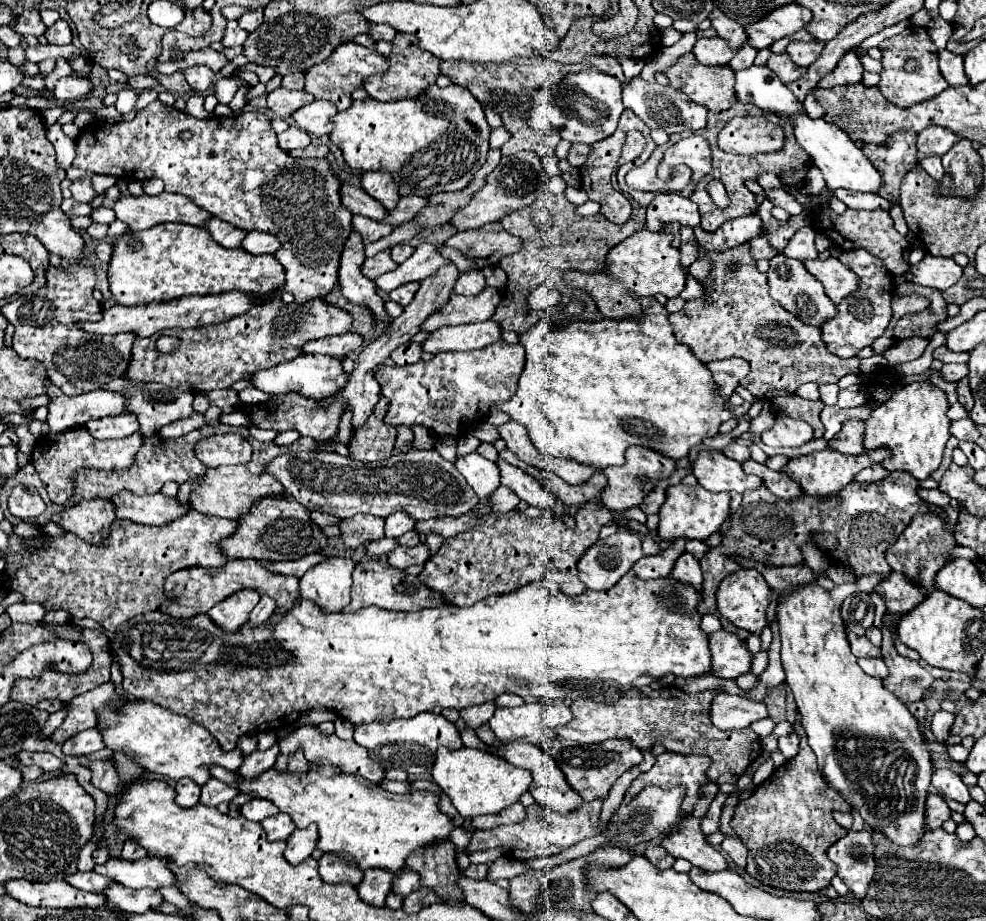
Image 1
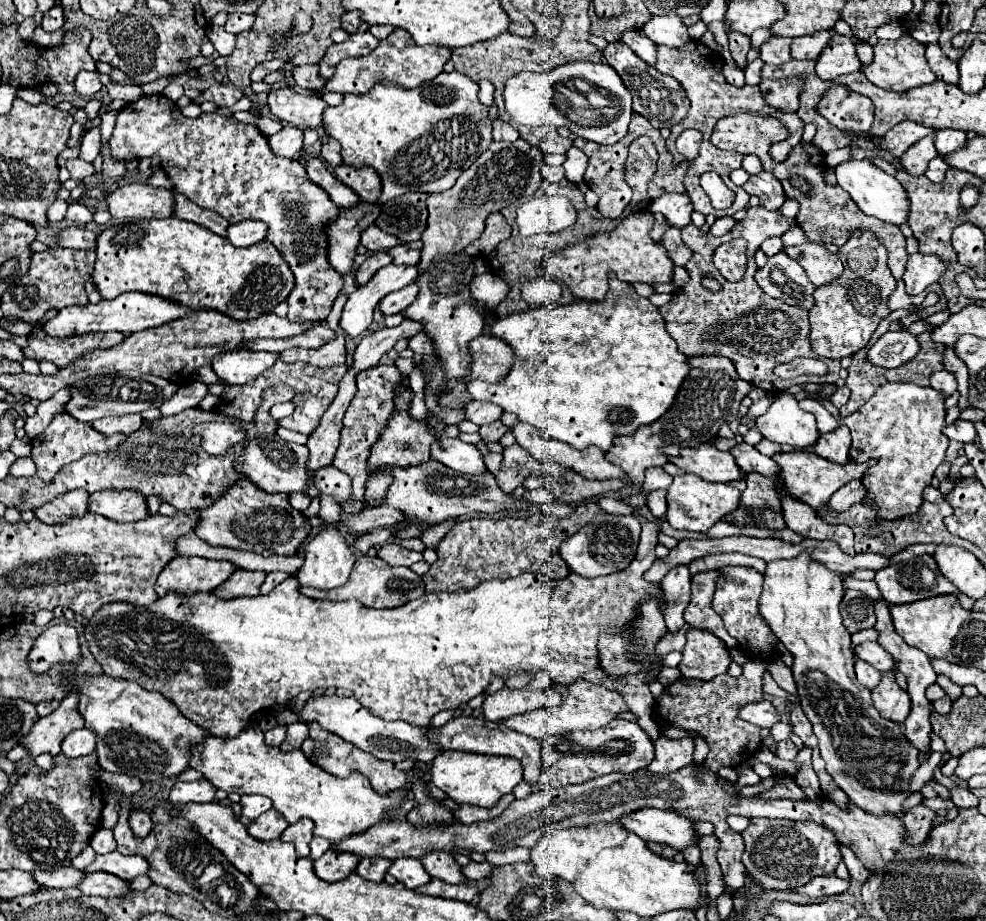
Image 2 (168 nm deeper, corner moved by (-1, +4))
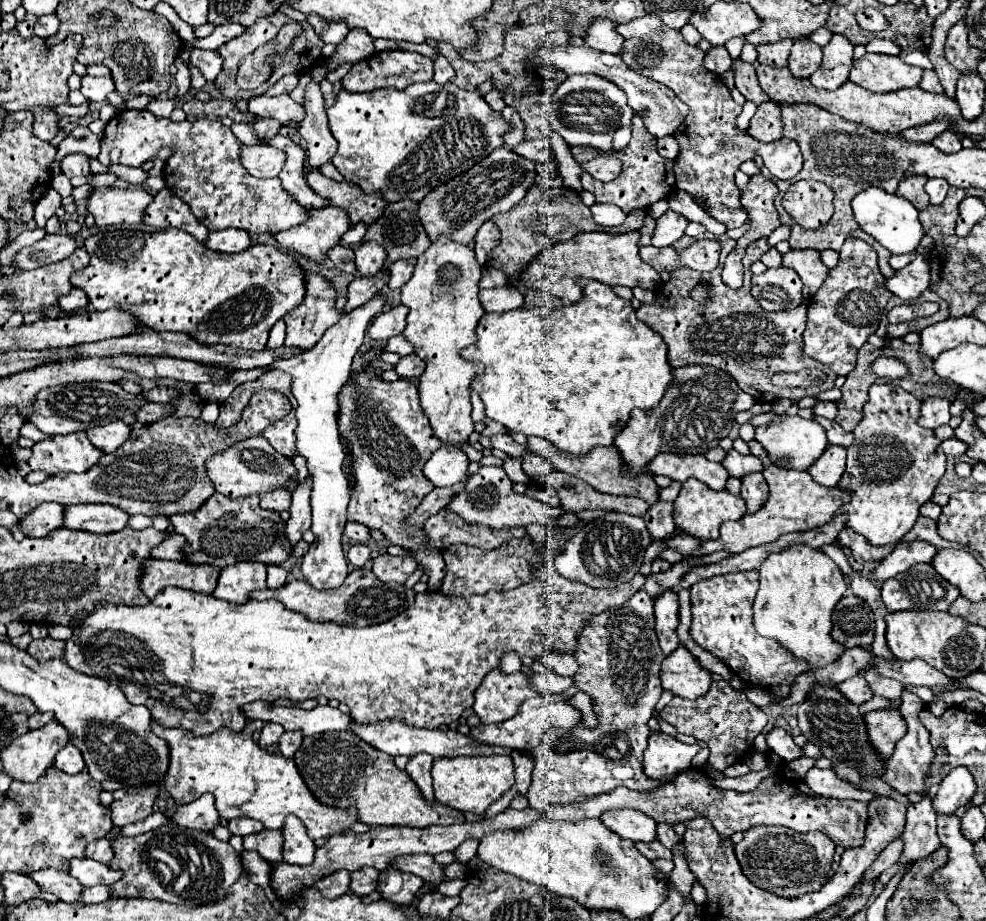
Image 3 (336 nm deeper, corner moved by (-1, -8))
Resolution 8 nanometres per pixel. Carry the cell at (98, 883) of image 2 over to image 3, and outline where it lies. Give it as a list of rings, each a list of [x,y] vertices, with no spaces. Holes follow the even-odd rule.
[[[56,869],[36,871],[36,875],[30,875],[30,877],[40,887],[54,893],[60,901],[66,901],[66,903],[76,903],[82,897],[82,891],[84,891],[84,887],[80,885],[78,879],[74,879],[70,873],[60,873]]]

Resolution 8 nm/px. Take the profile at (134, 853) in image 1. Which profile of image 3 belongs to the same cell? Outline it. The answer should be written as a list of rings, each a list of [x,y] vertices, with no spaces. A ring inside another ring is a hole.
[[[158,787],[144,789],[128,789],[128,797],[112,803],[112,821],[114,825],[128,825],[146,819],[152,813],[152,803],[158,795]]]

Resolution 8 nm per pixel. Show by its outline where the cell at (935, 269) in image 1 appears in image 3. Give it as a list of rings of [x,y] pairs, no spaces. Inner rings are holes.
[[[918,254],[912,263],[896,271],[894,277],[886,279],[886,287],[908,303],[916,301],[928,289],[928,285],[930,285],[930,269],[925,254]]]

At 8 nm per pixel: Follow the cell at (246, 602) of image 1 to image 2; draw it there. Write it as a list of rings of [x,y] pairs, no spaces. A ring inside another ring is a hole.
[[[236,569],[230,579],[226,579],[220,587],[216,587],[216,595],[222,599],[234,599],[242,595],[260,595],[260,585],[264,583],[264,571],[246,571]]]

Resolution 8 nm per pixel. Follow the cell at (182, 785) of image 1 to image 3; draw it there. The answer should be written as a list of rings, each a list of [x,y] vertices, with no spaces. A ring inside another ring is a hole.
[[[204,793],[200,799],[184,805],[176,805],[176,811],[172,815],[172,821],[200,831],[212,831],[218,825],[218,811],[214,807],[212,795]]]

